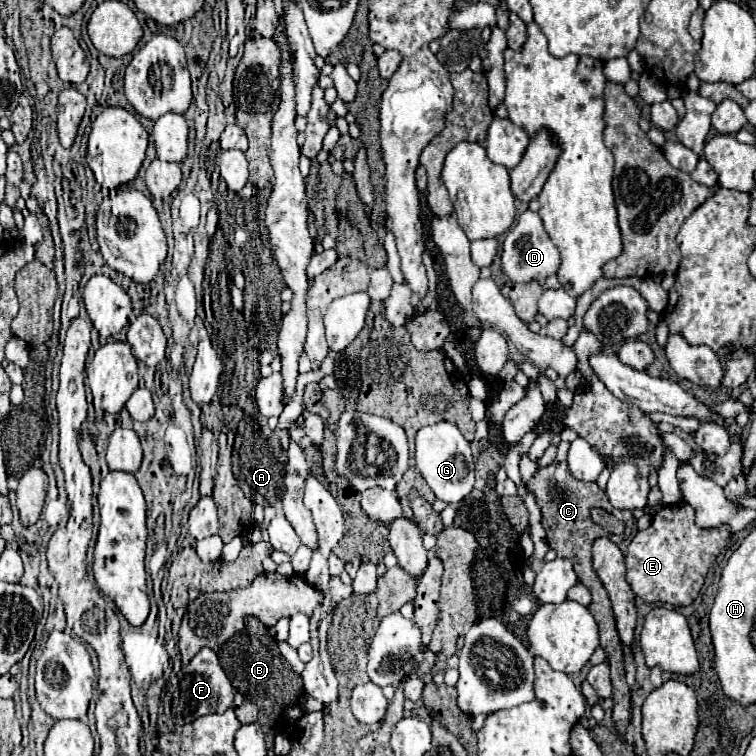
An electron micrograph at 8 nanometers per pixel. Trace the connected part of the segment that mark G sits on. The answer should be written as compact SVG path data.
M451 423L427 425L417 431L415 437L415 461L421 477L433 489L435 497L445 503L459 503L465 495L471 493L475 471L473 471L473 455L469 441L461 435L461 431Z

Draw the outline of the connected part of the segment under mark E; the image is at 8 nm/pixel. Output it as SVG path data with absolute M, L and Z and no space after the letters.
M677 503L663 507L649 529L639 531L627 549L627 583L633 593L647 603L669 603L673 607L685 607L699 595L705 575L721 549L729 543L729 529L699 529L695 525L695 513L689 505Z

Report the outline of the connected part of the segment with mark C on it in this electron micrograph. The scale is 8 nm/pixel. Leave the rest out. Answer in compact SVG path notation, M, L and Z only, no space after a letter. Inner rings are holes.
M553 461L551 465L547 467L541 467L537 469L537 473L527 481L527 485L541 485L541 489L529 489L533 495L535 495L535 501L543 513L543 527L547 531L547 545L551 549L557 551L557 557L563 557L563 559L569 559L573 563L573 569L579 577L579 581L591 591L593 595L593 601L589 605L589 611L591 615L595 617L597 625L599 625L599 637L601 637L601 647L605 649L607 653L607 661L609 661L609 667L611 667L611 681L613 681L613 721L615 721L615 727L617 731L625 733L627 725L629 725L629 719L631 719L631 695L629 695L629 689L627 689L627 683L625 683L625 669L623 669L623 647L621 647L621 639L617 635L617 629L615 629L615 619L613 619L613 611L611 611L611 603L609 603L609 597L607 597L607 591L603 589L597 573L593 573L591 569L591 547L593 547L593 541L599 539L599 537L609 537L611 541L615 543L621 543L623 539L627 539L631 535L631 529L635 525L635 517L631 515L631 511L619 511L615 509L607 495L597 487L597 485L589 485L589 483L583 483L579 479L575 479L567 467L567 463L557 463ZM593 507L601 507L605 511L609 511L611 515L615 515L617 519L621 519L625 523L625 533L615 537L611 533L607 533L605 529L601 529L599 525L595 525L591 519L589 519L589 509Z

